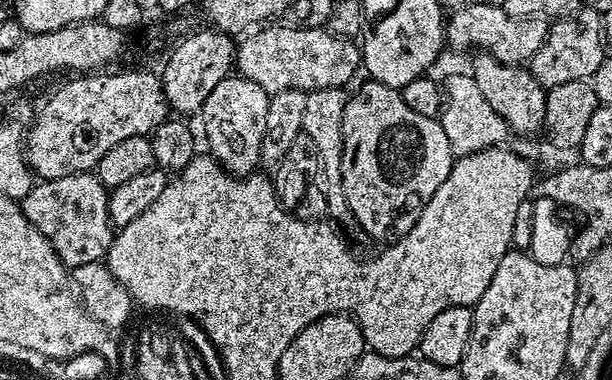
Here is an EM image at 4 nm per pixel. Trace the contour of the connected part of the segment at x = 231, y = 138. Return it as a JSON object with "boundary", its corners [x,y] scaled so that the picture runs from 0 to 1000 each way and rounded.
{"boundary":[[[373,200],[342,242],[342,263],[335,263],[328,292],[332,311],[332,353],[338,361],[337,392],[351,424],[359,426],[364,445],[386,463],[402,463],[418,455],[426,418],[426,368],[433,358],[433,305],[440,305],[440,250],[426,221],[413,221],[413,211],[392,205],[389,200]]]}

